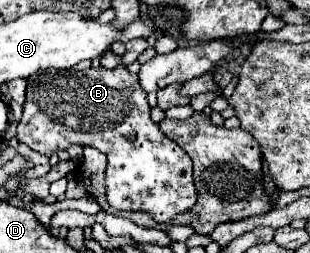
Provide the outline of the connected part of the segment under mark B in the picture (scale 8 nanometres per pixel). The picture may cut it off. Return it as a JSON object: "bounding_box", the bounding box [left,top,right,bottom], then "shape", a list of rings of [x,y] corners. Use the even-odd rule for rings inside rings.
{"bounding_box":[18,65,196,223],"shape":[[[124,65],[116,69],[106,67],[90,67],[86,71],[40,71],[38,75],[30,75],[26,87],[26,101],[22,119],[18,123],[18,135],[22,143],[26,143],[32,151],[42,155],[50,155],[60,147],[68,147],[72,143],[78,145],[92,145],[98,147],[102,153],[108,155],[105,172],[106,199],[110,207],[120,211],[144,211],[154,221],[166,223],[174,217],[190,211],[196,203],[196,189],[192,179],[192,159],[166,139],[158,125],[150,119],[150,105],[146,101],[146,93],[138,87],[136,75],[128,73]],[[130,133],[136,133],[136,139],[130,141]]]}

